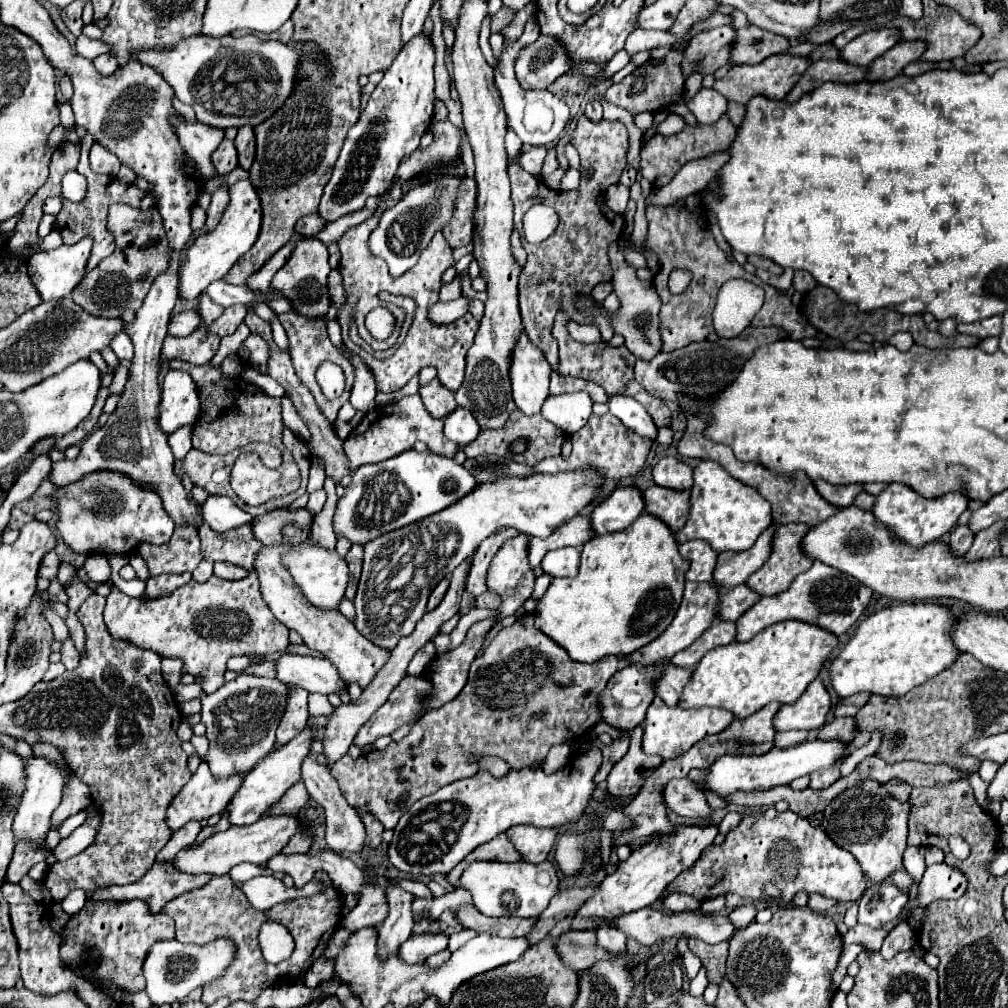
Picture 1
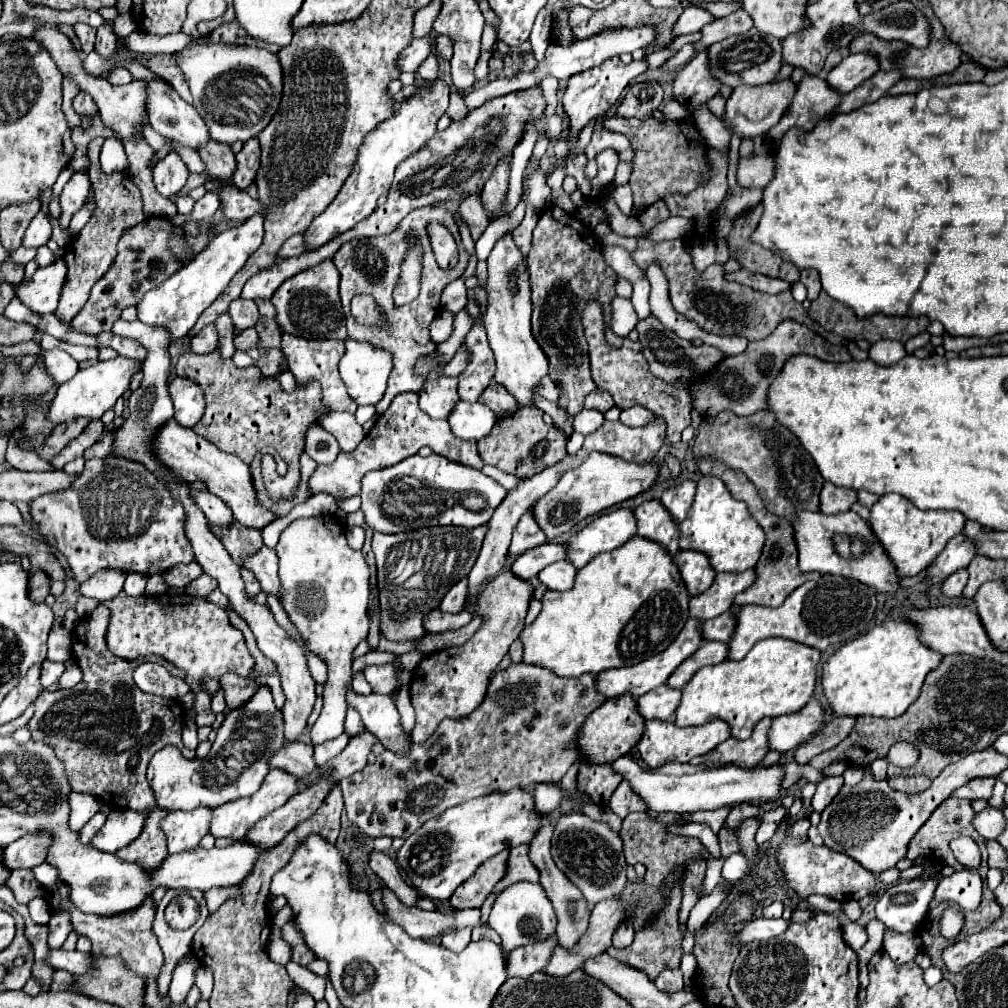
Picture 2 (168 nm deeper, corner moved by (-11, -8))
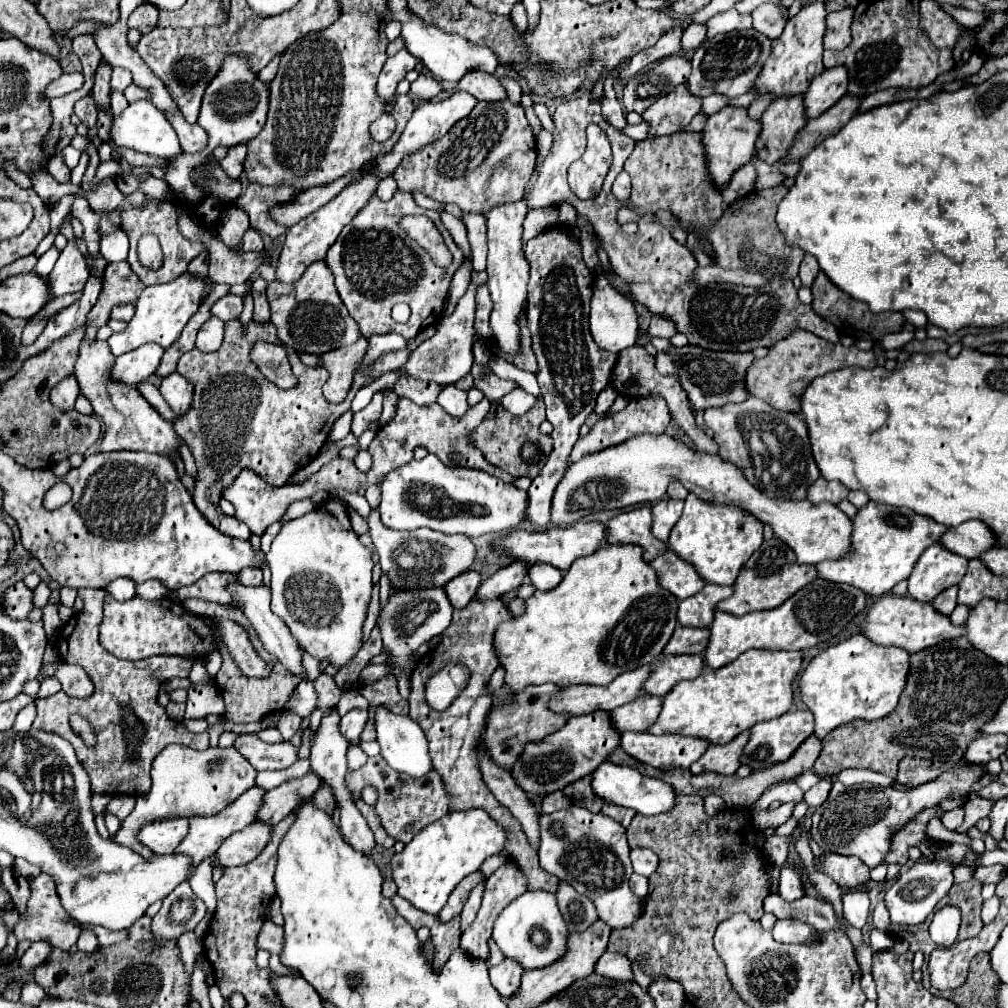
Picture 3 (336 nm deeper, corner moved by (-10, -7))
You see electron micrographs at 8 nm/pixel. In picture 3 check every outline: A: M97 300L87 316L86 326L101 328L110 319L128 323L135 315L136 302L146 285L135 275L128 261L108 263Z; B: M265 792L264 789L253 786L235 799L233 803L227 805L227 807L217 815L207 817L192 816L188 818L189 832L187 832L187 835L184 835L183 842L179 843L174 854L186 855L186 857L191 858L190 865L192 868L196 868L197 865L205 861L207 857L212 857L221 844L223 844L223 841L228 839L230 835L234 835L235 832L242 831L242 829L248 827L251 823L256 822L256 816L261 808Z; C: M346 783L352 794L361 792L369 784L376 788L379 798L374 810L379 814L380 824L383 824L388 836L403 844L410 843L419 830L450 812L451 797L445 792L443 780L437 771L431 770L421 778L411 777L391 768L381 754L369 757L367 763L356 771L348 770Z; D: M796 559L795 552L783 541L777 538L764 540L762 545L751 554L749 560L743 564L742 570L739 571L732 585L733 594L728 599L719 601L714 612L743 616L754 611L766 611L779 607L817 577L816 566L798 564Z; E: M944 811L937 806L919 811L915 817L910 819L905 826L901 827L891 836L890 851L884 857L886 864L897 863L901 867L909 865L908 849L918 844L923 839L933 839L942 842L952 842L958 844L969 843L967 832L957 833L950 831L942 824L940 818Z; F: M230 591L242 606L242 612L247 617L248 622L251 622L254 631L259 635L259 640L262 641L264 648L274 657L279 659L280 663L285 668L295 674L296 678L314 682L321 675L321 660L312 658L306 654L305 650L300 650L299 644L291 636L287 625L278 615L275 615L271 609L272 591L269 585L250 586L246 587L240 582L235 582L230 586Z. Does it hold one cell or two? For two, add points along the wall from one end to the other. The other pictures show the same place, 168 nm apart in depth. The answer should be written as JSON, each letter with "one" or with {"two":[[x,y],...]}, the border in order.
{"A":{"two":[[134,304],[132,302],[117,304],[108,314],[110,318]]},"B":"one","C":"one","D":"one","E":{"two":[[939,818],[935,815],[926,824],[924,834],[927,837]]},"F":{"two":[[302,650],[301,666],[306,679]]}}

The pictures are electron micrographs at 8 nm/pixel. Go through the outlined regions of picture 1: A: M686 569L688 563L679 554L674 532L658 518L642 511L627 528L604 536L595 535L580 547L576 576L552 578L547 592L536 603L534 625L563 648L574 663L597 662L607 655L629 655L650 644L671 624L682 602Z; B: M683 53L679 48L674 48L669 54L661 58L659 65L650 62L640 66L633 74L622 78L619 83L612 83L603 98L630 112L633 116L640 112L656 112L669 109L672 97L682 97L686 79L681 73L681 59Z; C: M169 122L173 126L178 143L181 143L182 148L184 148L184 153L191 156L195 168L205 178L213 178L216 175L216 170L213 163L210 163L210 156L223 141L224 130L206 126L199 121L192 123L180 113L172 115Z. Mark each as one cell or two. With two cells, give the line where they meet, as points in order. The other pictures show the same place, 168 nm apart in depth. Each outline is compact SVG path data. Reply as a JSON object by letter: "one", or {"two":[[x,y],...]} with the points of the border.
{"A":"one","B":"one","C":"one"}

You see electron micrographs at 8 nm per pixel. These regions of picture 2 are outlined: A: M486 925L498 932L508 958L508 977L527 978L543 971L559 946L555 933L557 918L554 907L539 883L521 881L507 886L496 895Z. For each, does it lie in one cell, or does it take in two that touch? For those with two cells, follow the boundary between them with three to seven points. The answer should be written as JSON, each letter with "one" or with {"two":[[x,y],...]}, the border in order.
{"A":{"two":[[554,933],[546,938],[536,939],[533,942],[514,947],[507,953]]}}

